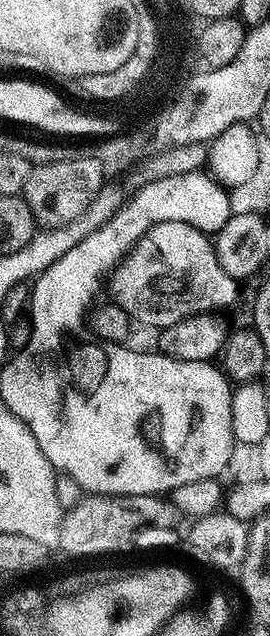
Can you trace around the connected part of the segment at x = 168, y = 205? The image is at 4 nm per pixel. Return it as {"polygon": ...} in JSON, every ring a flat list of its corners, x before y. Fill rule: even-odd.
{"polygon":[[208,172,203,174,176,174,173,178,160,178,157,182,150,182,142,187,136,198,132,199,128,206,124,205,117,209,112,220,99,227,86,238,79,242,70,252,66,252,58,260,54,260,54,264,50,264,35,279,35,284,30,290,30,304,36,308,36,316,46,317,46,314,60,314,62,306,60,306,60,296,68,292,68,280,92,280,95,279,97,271,100,268,108,266,109,263,116,259,117,255,124,255,131,250,132,245,148,231,149,226,153,222,188,222,191,226,196,226,205,232,215,232,224,225,224,219,229,217,228,210,229,191,220,185]]}

